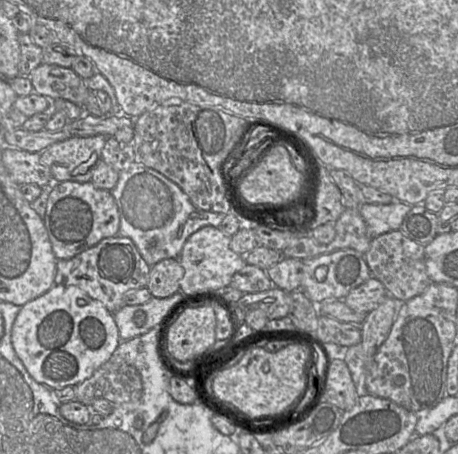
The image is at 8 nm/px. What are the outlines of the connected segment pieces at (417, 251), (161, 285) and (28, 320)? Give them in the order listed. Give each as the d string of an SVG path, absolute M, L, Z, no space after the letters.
M395 230L372 239L364 253L372 277L379 280L388 295L399 303L422 294L431 283L425 266L425 246L406 237L400 230Z
M164 259L151 266L146 287L152 297L167 298L180 290L183 275L178 259Z
M54 285L45 294L21 307L11 334L13 348L31 377L50 389L76 386L107 362L120 344L114 316L99 301L74 285Z

